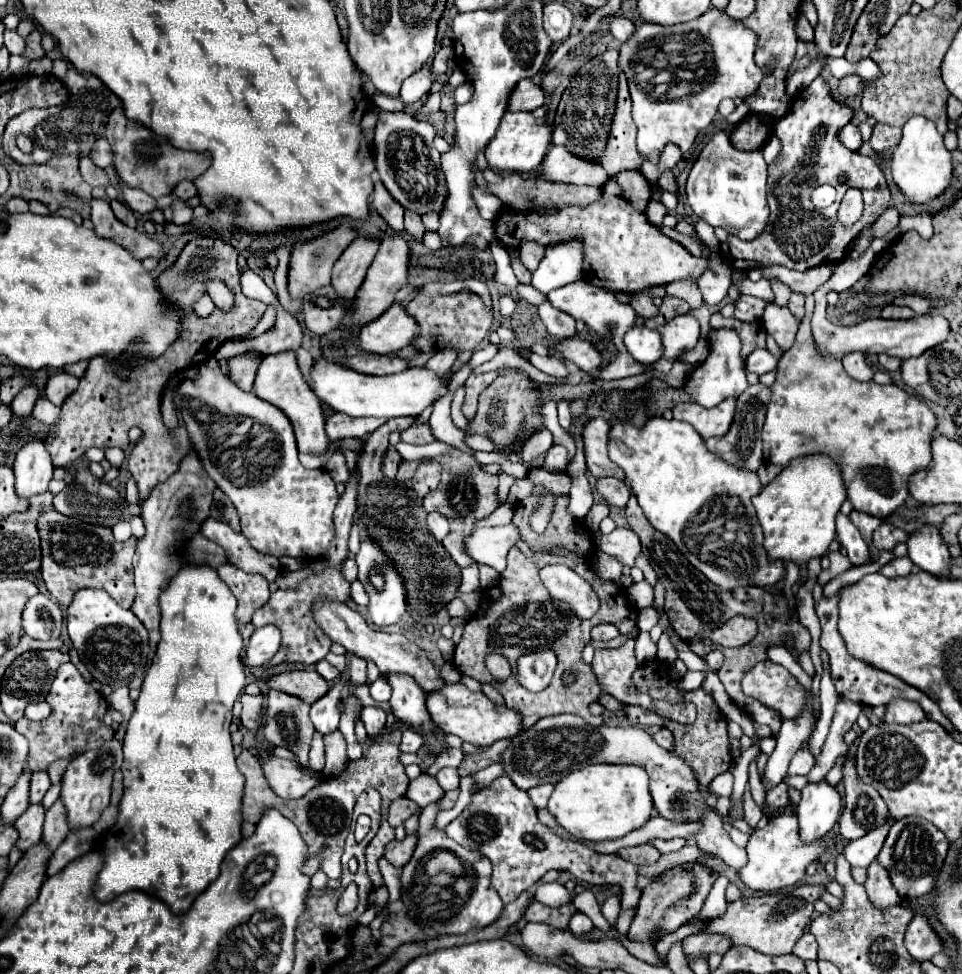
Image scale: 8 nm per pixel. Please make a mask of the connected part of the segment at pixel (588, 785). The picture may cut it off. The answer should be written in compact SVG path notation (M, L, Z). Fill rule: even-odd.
M585 765L573 773L569 773L563 781L559 781L549 797L547 811L555 817L559 827L563 827L569 835L579 841L605 841L619 839L633 829L643 827L653 813L653 799L649 793L649 777L645 769L635 765Z

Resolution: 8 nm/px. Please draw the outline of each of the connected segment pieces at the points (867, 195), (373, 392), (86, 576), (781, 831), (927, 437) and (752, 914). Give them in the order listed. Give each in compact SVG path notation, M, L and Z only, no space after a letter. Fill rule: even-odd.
M817 77L809 87L801 89L795 97L793 97L793 103L791 103L791 109L787 111L787 115L783 119L779 119L777 127L775 127L775 137L781 141L781 153L779 157L769 165L769 179L767 179L767 199L769 199L769 209L771 209L771 217L769 217L769 223L767 223L767 229L763 231L763 235L755 241L741 241L741 239L733 239L729 237L727 243L721 245L721 257L737 271L743 271L747 269L747 261L749 263L755 263L759 267L763 265L785 265L789 269L797 269L797 271L807 271L811 267L817 267L821 263L837 263L837 261L843 261L847 257L847 251L853 243L853 239L861 233L861 229L865 225L873 225L877 221L877 217L891 205L891 193L887 189L887 183L885 183L885 177L879 169L879 165L871 159L871 157L861 157L859 153L855 151L849 151L839 139L839 131L843 129L843 125L847 125L849 121L853 119L853 109L835 101L831 97L831 91L829 91L829 85L825 81L825 77ZM839 177L845 177L845 181L841 183ZM821 183L829 183L837 189L837 201L827 207L827 209L815 209L811 205L811 191L815 185L821 185ZM849 187L863 187L863 199L867 201L865 205L865 211L861 215L861 219L851 225L851 227L843 227L839 221L837 221L837 209L839 209L839 203L841 203L841 197L845 195L845 191Z
M321 359L313 367L313 387L315 395L333 407L339 413L351 415L351 417L417 417L425 407L433 405L437 399L447 395L447 387L451 381L451 375L437 375L435 371L423 367L407 367L395 375L363 375L353 369L345 369L339 363Z
M47 509L39 515L39 539L41 539L41 575L49 593L57 599L59 605L69 607L73 595L83 587L101 587L109 591L123 609L131 609L135 601L133 585L133 553L137 539L131 537L125 543L113 539L111 529L75 521Z
M779 815L771 819L765 829L755 829L747 843L747 863L739 869L739 879L753 891L771 893L773 889L793 887L805 877L805 869L811 861L817 861L825 851L825 841L803 843L799 839L799 825L795 815Z
M813 295L806 297L804 306L805 317L801 321L797 339L793 347L783 353L777 367L777 379L771 385L771 401L767 405L765 425L761 433L763 457L773 465L785 467L795 457L825 453L839 463L847 485L847 499L853 503L853 507L879 519L889 517L905 503L909 495L909 477L931 463L931 439L935 437L937 417L923 399L909 395L897 385L855 381L845 373L837 357L821 355L811 333L811 318L815 306Z
M805 883L805 885L793 887L793 891L789 891L789 893L779 891L777 895L771 893L771 895L763 895L763 897L749 897L749 899L733 901L733 903L729 903L729 909L723 917L705 925L705 931L729 935L733 945L747 945L747 947L753 947L755 951L761 951L767 955L793 953L793 945L799 941L807 923L811 921L811 915L815 911L813 903L817 899L821 899L823 891L825 891L825 885Z

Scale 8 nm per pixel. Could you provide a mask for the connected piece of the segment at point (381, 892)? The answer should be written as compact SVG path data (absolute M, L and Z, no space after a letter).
M385 885L379 887L379 889L374 890L370 894L370 897L373 900L373 902L376 904L377 907L376 915L378 916L382 912L384 906L388 901L389 893L387 887L385 887Z

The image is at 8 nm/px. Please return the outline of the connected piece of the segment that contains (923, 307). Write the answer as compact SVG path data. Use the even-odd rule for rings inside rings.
M901 295L901 297L895 297L893 303L895 303L895 305L907 305L907 307L911 307L917 315L927 315L927 313L931 313L931 311L935 309L935 305L933 305L931 299L923 299L923 297L919 297L919 295Z

